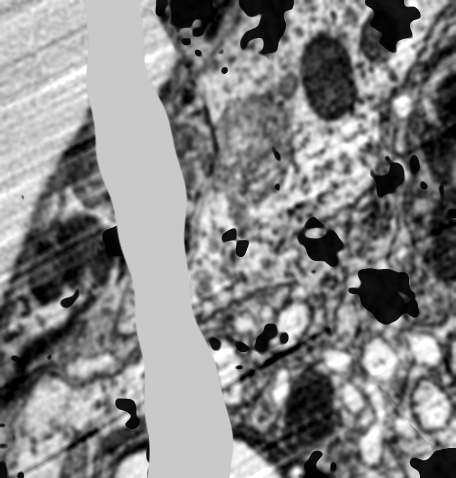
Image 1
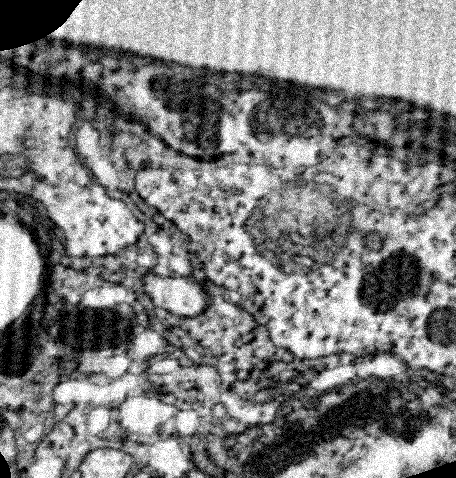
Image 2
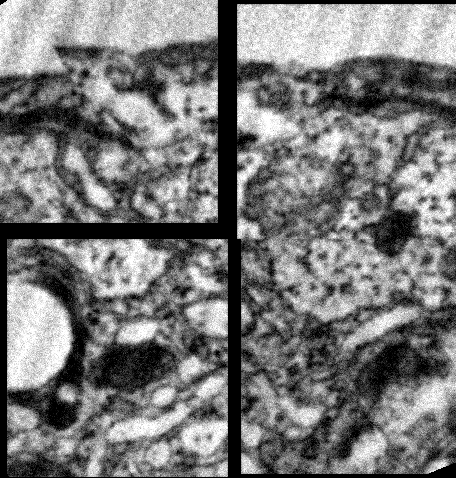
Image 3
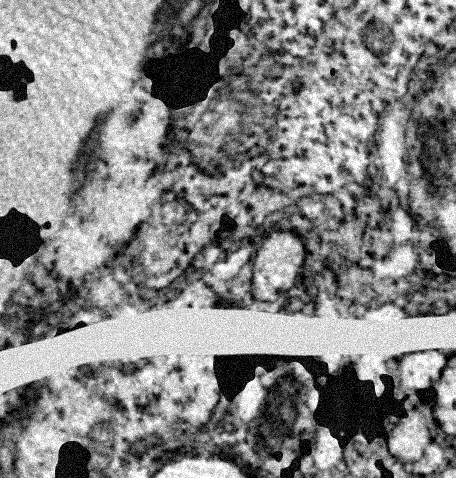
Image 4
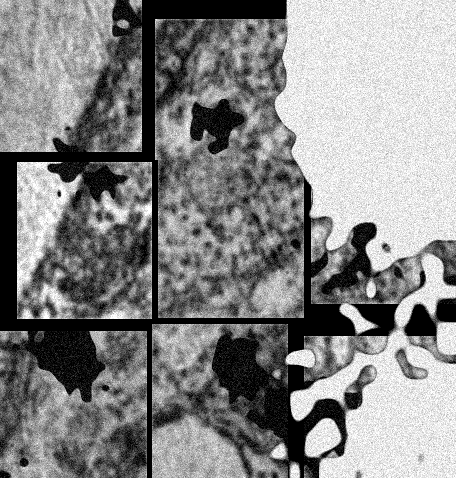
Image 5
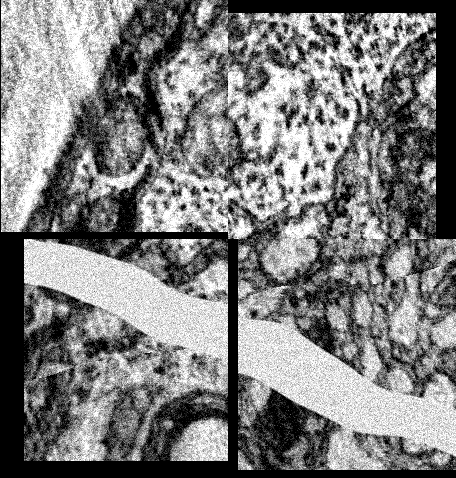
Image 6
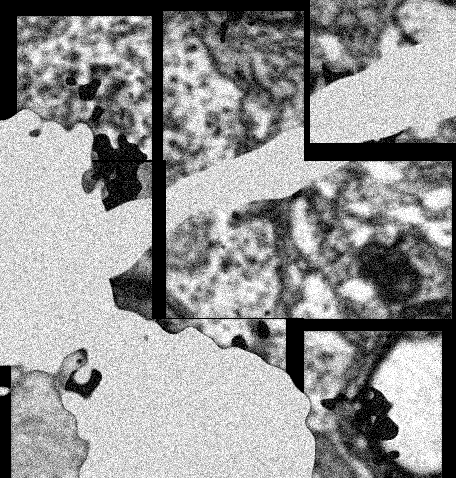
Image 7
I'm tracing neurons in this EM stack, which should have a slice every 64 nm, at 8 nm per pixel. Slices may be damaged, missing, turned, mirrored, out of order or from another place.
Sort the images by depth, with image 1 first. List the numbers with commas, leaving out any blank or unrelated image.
1, 2, 3, 4, 5, 6, 7

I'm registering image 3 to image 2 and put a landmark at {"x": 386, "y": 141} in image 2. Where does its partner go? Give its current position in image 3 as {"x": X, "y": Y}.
{"x": 360, "y": 101}

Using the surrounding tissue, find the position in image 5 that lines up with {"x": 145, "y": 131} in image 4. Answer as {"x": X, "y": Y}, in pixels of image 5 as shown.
{"x": 123, "y": 145}

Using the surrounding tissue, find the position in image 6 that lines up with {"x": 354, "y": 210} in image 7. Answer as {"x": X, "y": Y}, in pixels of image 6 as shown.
{"x": 359, "y": 302}

